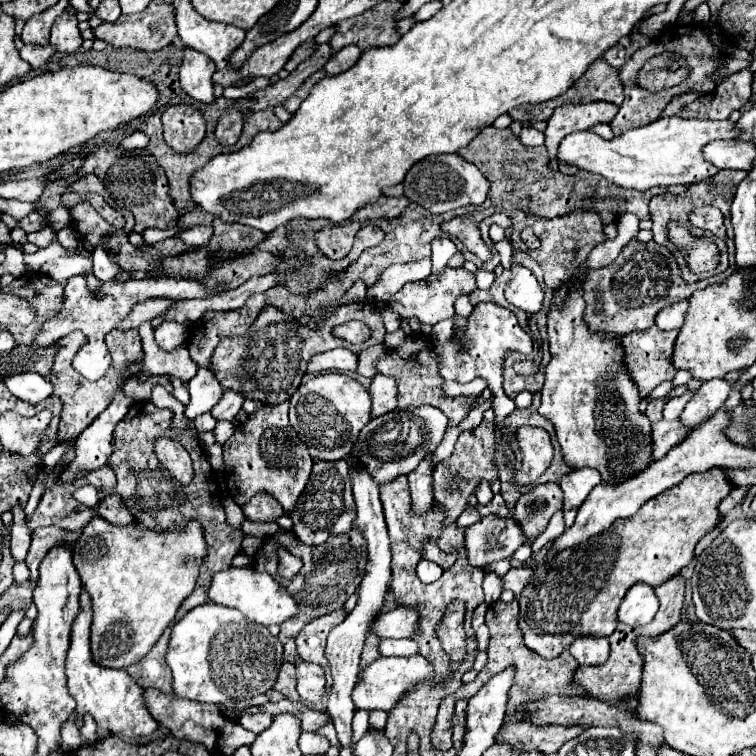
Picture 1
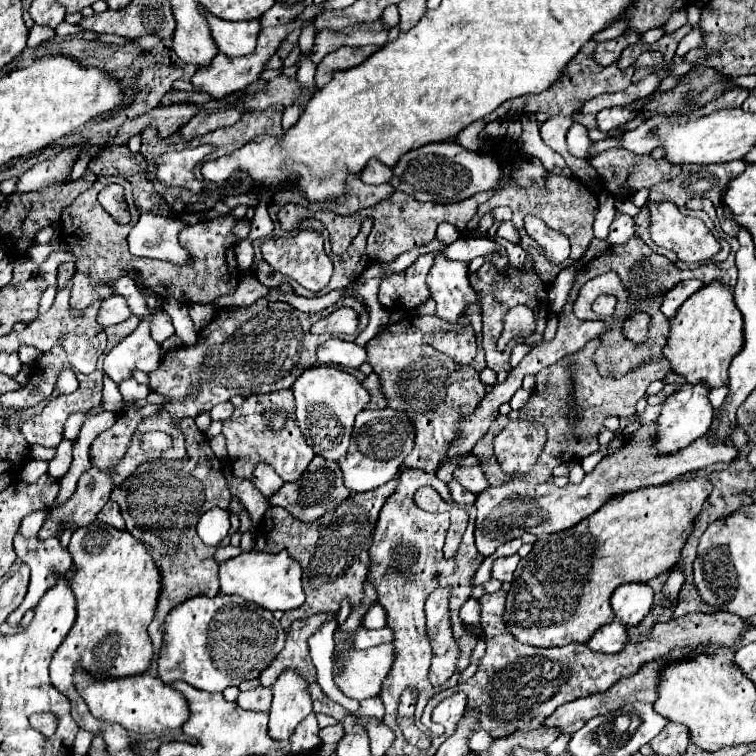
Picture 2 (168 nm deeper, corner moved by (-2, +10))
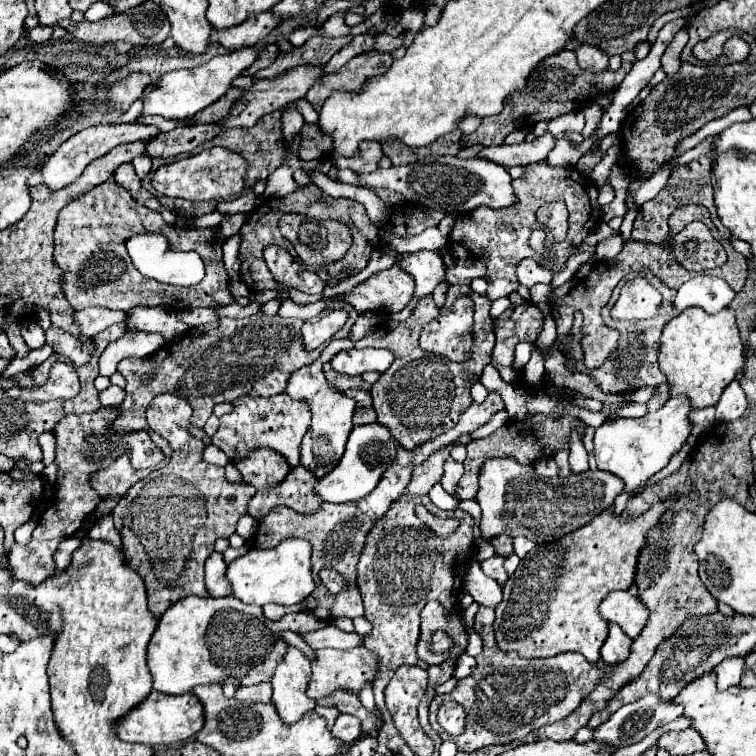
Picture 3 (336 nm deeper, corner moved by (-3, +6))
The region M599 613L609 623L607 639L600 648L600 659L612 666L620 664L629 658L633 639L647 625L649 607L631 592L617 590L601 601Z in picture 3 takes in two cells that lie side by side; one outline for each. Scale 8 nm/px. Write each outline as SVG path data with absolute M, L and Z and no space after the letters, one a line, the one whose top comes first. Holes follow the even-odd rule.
M627 590L607 594L599 606L599 613L607 623L615 623L629 638L635 639L647 625L650 610L638 596Z
M609 623L608 635L605 643L600 648L600 659L602 662L614 666L624 662L631 655L633 639L615 623Z

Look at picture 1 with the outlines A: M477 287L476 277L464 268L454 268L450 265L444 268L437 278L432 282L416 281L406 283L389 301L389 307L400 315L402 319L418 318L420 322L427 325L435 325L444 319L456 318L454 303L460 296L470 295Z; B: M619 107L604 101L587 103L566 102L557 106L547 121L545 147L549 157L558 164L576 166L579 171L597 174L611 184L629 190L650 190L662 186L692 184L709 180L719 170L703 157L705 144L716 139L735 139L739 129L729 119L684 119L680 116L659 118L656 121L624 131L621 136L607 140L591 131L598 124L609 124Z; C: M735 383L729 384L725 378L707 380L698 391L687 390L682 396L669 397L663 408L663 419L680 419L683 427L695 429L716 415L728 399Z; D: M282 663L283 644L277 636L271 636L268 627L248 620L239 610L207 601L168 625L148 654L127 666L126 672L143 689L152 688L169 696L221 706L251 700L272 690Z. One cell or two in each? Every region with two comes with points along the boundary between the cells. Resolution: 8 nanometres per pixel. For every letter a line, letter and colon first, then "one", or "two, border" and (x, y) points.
A: one
B: two, border (590, 130), (583, 129), (568, 133), (557, 145), (554, 157)
C: two, border (696, 391), (684, 405), (679, 418)
D: two, border (171, 625), (164, 660), (170, 670), (171, 686), (174, 695)

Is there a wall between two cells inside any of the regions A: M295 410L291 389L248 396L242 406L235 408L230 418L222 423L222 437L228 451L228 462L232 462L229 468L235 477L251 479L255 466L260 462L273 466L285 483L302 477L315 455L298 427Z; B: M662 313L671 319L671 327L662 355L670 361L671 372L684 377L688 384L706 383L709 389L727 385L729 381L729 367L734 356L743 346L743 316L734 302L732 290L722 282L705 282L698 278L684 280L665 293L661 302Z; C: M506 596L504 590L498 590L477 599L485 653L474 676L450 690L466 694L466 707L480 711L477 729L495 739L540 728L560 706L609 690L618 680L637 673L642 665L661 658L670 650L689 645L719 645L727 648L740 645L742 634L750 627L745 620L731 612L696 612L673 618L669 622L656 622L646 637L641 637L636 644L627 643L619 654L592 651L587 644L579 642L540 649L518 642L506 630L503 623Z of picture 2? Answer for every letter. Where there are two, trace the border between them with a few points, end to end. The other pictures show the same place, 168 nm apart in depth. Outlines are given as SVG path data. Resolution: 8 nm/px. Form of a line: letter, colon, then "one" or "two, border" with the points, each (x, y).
A: one
B: two, border (705, 285), (698, 289), (677, 310), (671, 319)
C: one

